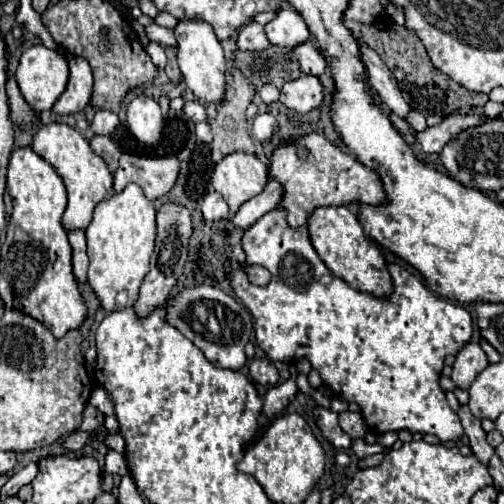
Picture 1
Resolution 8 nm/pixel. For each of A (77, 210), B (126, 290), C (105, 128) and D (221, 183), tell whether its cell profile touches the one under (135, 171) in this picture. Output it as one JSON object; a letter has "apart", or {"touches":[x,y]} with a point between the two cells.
{"A":{"touches":[112,183]},"B":{"touches":[139,187]},"C":"apart","D":"apart"}

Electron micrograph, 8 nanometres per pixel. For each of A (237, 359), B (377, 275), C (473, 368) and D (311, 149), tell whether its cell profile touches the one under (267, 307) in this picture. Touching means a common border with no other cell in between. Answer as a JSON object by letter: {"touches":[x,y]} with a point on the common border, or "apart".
{"A":{"touches":[247,309]},"B":{"touches":[343,279]},"C":{"touches":[461,347]},"D":{"touches":[287,222]}}

